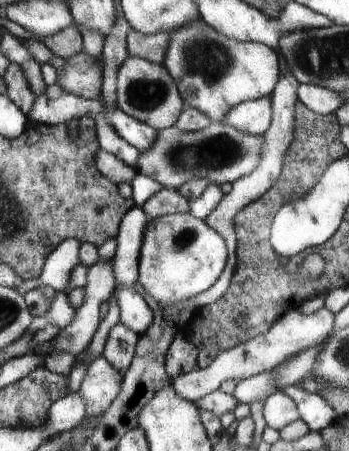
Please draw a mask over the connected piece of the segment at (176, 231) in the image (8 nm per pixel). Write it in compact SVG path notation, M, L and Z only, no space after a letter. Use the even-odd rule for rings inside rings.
M190 213L148 218L141 242L139 282L160 307L167 307L191 300L213 286L227 267L227 261L224 238L205 221Z

